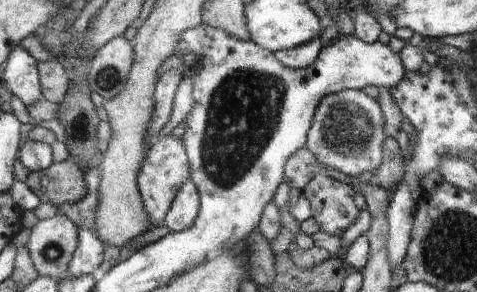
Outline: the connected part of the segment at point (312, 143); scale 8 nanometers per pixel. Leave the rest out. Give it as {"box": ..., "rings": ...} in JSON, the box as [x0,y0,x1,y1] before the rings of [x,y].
{"box":[305,89,384,177],"rings":[[[347,89],[322,98],[307,133],[305,147],[315,155],[319,166],[361,177],[363,172],[374,172],[381,166],[384,144],[381,104],[361,89]]]}

